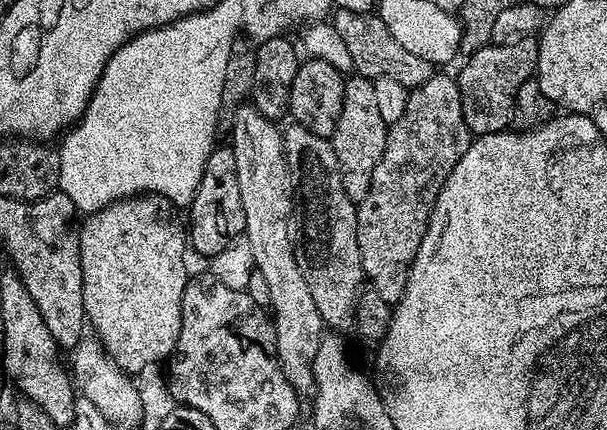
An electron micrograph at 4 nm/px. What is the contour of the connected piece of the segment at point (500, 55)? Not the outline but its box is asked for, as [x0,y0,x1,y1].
[457,37,538,137]

